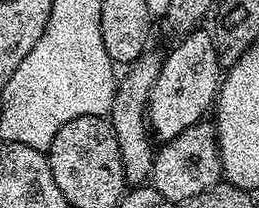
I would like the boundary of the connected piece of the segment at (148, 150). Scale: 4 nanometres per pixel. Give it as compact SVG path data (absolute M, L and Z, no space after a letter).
M147 51L132 65L124 70L125 78L120 78L117 94L113 100L111 120L115 139L119 139L119 155L123 159L125 180L130 186L137 187L150 180L153 172L155 141L149 128L149 93L155 87L155 79L161 70L163 57L159 52Z

